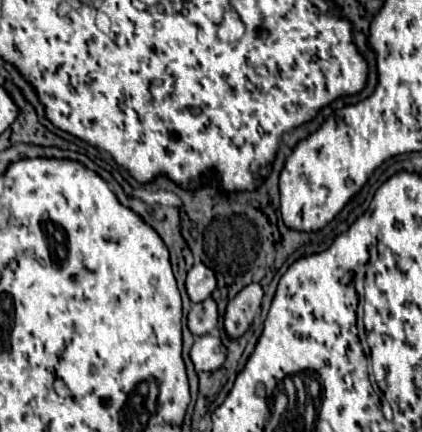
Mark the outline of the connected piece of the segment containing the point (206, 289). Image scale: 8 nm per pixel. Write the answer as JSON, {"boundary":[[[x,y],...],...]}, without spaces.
{"boundary":[[[195,263],[187,273],[187,283],[185,285],[187,285],[187,293],[189,293],[191,301],[199,303],[215,291],[217,277],[215,277],[213,269],[209,269],[207,265]]]}

